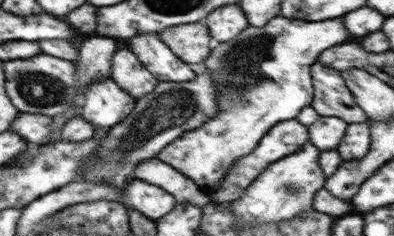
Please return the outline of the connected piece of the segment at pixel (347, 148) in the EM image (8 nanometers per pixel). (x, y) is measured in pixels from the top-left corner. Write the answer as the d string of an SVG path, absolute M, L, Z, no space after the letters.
M367 120L364 123L348 124L345 136L336 150L341 155L341 159L346 162L362 159L368 153L370 146L370 123Z

